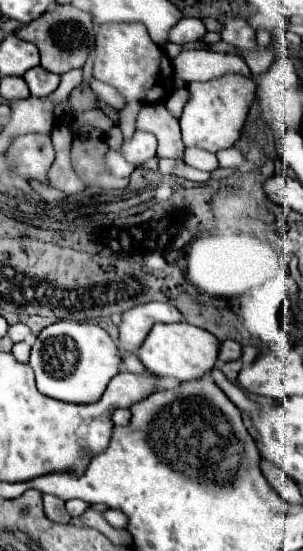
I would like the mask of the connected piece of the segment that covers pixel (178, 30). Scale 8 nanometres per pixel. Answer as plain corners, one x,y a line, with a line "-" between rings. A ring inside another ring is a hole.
184,17
180,19
168,33
168,39
172,43
184,45
184,43
194,43
196,39
200,39
206,33
206,27
200,19
192,19
192,17

